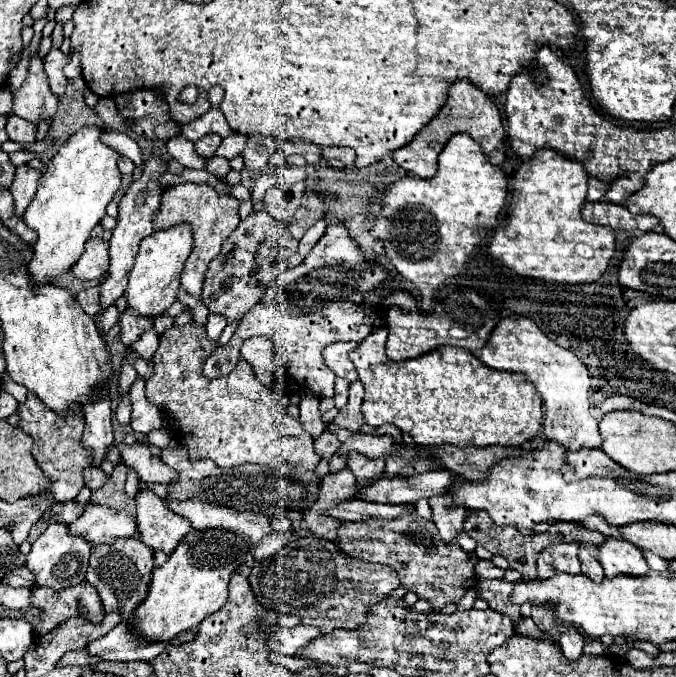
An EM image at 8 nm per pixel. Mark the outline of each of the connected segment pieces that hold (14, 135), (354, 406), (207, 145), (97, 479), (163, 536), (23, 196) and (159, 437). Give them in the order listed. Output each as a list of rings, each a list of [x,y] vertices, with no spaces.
[[[10,116],[8,124],[6,124],[6,132],[10,136],[12,142],[20,142],[20,144],[32,144],[36,140],[36,126],[28,124],[26,120],[18,118],[18,116]]]
[[[360,380],[352,382],[350,384],[350,398],[346,402],[344,408],[340,408],[338,416],[326,426],[326,430],[330,434],[336,434],[340,428],[346,428],[350,432],[356,432],[356,434],[390,434],[394,436],[394,444],[396,444],[396,450],[400,450],[404,446],[402,442],[402,432],[396,430],[396,426],[368,426],[362,418],[362,412],[360,412],[360,404],[362,404],[362,398],[364,398],[364,388],[360,384]]]
[[[206,134],[206,136],[202,136],[194,146],[196,146],[196,152],[198,152],[202,158],[210,158],[210,156],[214,156],[216,148],[220,146],[220,142],[222,142],[222,138],[220,138],[218,134]]]
[[[88,466],[88,468],[84,468],[82,476],[84,476],[84,484],[86,484],[90,490],[98,490],[98,488],[108,480],[106,474],[102,472],[102,468],[98,468],[98,466]]]
[[[138,492],[136,506],[136,524],[140,540],[154,552],[172,554],[176,544],[192,530],[188,520],[176,516],[154,492]]]
[[[22,164],[16,168],[16,176],[14,176],[14,182],[10,186],[10,192],[14,196],[16,216],[22,216],[26,206],[32,202],[32,196],[36,192],[36,184],[38,184],[40,176],[42,176],[42,172],[30,168],[28,164]]]
[[[152,430],[148,434],[148,442],[154,444],[154,446],[158,446],[158,448],[166,448],[168,442],[170,442],[170,434],[166,430]]]

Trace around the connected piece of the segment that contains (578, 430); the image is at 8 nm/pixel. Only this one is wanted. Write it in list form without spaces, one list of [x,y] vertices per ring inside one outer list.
[[[516,316],[516,318],[500,318],[500,322],[496,324],[496,328],[492,330],[488,342],[484,344],[484,348],[478,352],[478,358],[494,368],[494,370],[508,370],[508,372],[522,372],[528,376],[530,382],[534,382],[536,390],[542,396],[544,402],[544,434],[548,436],[548,440],[556,440],[560,446],[570,448],[570,450],[578,450],[582,446],[586,448],[600,448],[602,446],[602,438],[598,434],[598,420],[592,416],[592,404],[590,404],[590,390],[592,390],[592,376],[588,372],[588,368],[582,364],[582,360],[572,352],[566,350],[562,346],[558,346],[556,342],[552,342],[538,326],[534,320],[530,320],[528,316]]]

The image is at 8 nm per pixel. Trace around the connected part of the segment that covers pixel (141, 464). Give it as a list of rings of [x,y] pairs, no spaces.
[[[134,442],[132,446],[120,444],[118,450],[122,456],[122,462],[128,468],[132,468],[142,482],[168,484],[176,480],[176,472],[172,472],[172,468],[168,468],[160,458],[152,456],[144,442]]]

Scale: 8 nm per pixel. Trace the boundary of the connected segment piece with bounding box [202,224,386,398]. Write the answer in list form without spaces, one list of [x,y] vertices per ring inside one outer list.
[[[342,224],[330,226],[302,264],[284,272],[264,292],[264,298],[240,320],[226,346],[216,348],[202,366],[206,378],[226,376],[240,362],[240,348],[246,338],[264,336],[274,344],[274,362],[286,370],[304,390],[318,398],[334,396],[334,374],[324,366],[322,350],[340,340],[362,342],[372,332],[372,320],[360,310],[366,292],[386,278],[382,266],[368,262],[358,244],[348,236]]]

